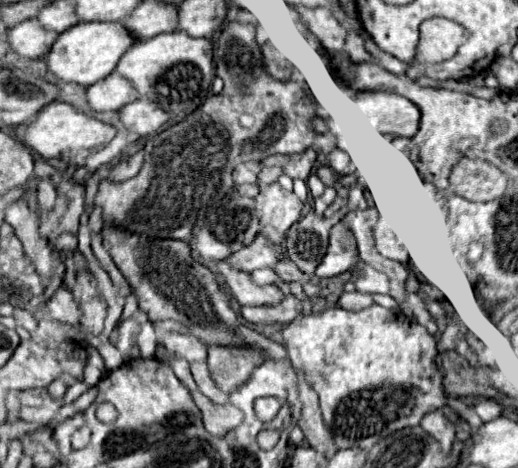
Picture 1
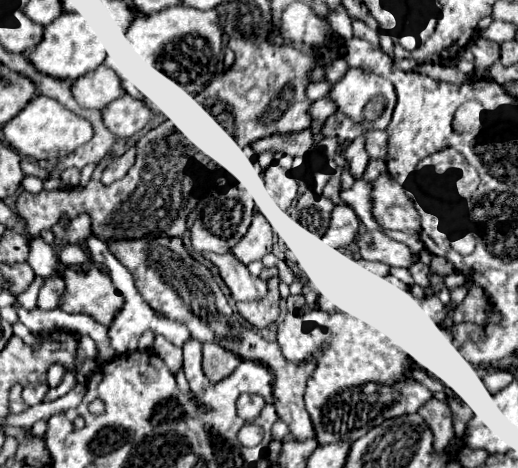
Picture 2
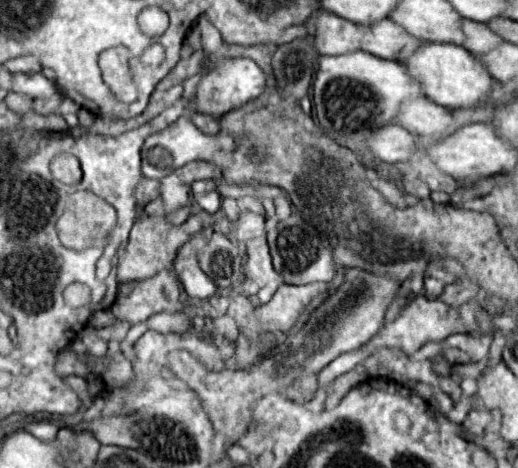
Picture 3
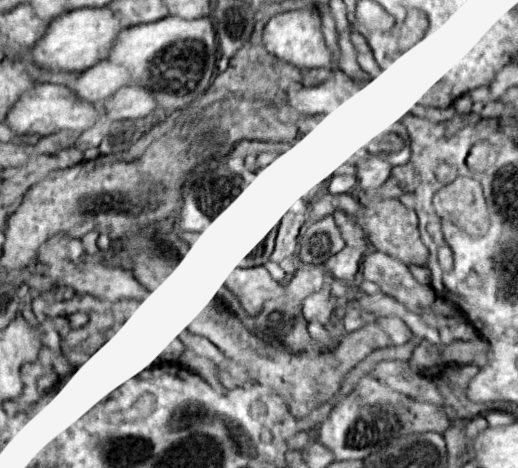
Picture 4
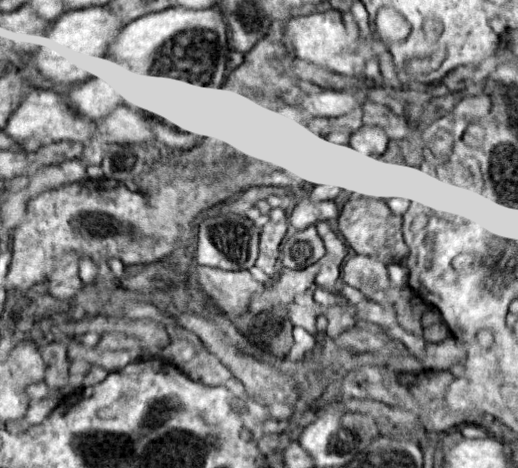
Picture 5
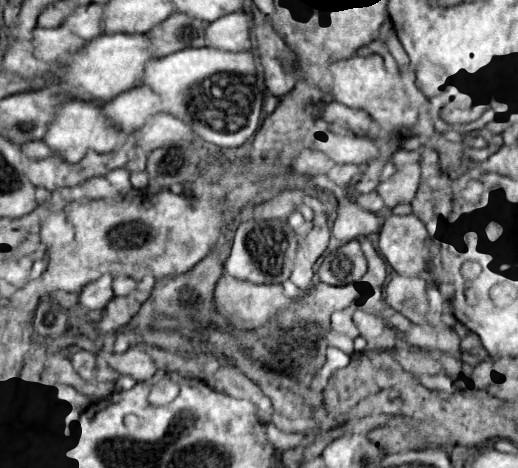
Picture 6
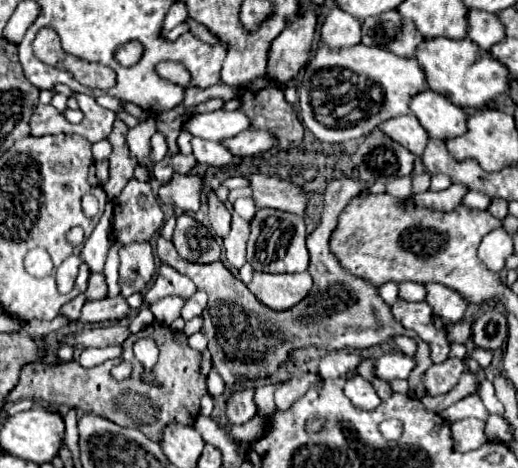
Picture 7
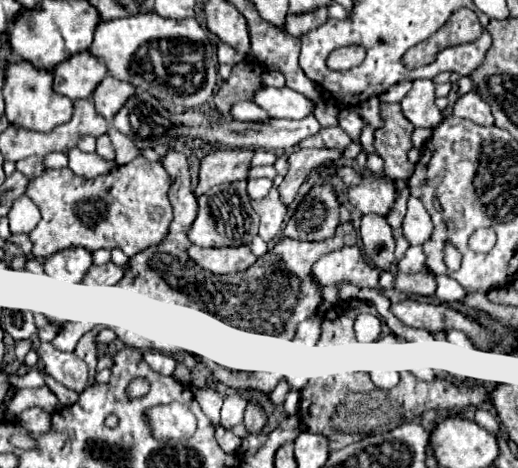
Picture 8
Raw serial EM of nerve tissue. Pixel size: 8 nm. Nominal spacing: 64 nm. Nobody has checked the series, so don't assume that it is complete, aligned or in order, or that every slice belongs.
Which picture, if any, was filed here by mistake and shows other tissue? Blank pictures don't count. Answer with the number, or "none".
none

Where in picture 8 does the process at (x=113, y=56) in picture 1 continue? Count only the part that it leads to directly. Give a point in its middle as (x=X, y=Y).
(x=61, y=28)

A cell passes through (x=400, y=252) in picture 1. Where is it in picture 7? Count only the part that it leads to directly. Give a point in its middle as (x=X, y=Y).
(x=136, y=214)

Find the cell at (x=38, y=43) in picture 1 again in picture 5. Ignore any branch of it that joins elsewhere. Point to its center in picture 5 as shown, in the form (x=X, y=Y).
(x=23, y=27)

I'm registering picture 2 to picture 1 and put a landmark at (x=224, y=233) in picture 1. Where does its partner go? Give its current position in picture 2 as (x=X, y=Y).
(x=220, y=228)

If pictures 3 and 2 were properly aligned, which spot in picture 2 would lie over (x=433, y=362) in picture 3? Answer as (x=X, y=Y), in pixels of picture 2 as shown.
(x=81, y=338)

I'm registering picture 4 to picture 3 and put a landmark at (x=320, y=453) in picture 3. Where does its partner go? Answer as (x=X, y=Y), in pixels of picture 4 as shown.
(x=227, y=439)

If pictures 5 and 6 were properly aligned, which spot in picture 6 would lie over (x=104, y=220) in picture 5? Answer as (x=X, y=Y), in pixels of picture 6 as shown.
(x=142, y=228)

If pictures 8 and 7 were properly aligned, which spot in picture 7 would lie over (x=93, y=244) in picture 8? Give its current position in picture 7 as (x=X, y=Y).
(x=420, y=280)

